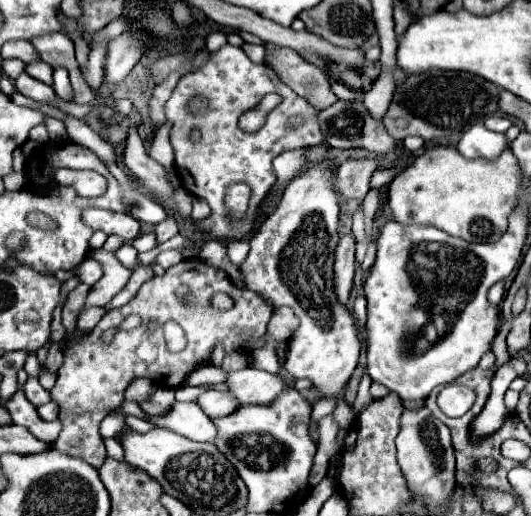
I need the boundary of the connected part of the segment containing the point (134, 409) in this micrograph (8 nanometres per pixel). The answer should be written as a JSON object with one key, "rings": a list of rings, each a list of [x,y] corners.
{"rings":[[[124,401],[123,404],[114,410],[111,414],[124,413],[126,415],[133,415],[143,420],[147,420],[147,414],[140,409],[140,406],[136,402]]]}

